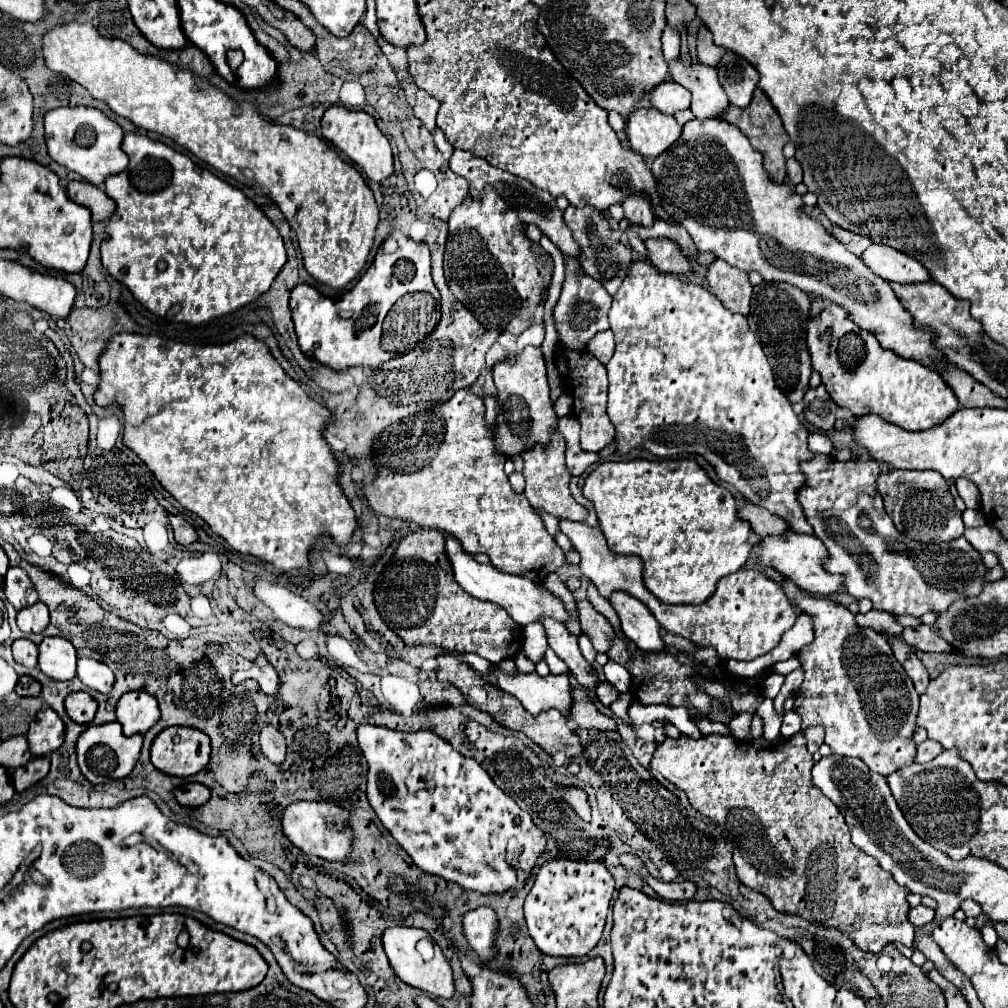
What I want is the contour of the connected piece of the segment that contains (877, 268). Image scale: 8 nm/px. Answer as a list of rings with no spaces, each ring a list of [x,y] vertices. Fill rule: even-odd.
[[[870,245],[862,253],[862,261],[882,279],[896,283],[922,283],[930,279],[926,267],[888,245]]]

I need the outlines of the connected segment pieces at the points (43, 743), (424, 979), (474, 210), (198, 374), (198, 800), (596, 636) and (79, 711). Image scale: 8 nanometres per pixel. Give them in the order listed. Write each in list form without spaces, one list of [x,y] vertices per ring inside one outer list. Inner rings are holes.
[[[46,707],[46,709],[36,713],[34,721],[30,723],[30,729],[28,729],[26,737],[28,737],[30,751],[36,757],[50,755],[64,741],[64,723],[54,709]]]
[[[390,927],[384,931],[382,941],[384,941],[384,951],[390,959],[390,965],[394,969],[394,973],[412,987],[418,987],[422,991],[426,991],[428,995],[434,997],[444,997],[450,999],[454,995],[454,981],[452,981],[452,969],[448,965],[448,961],[444,959],[440,947],[434,943],[434,957],[430,961],[424,961],[422,955],[416,951],[416,943],[424,937],[430,937],[424,929],[416,929],[416,927]]]
[[[486,187],[482,195],[470,193],[450,213],[444,273],[454,297],[462,301],[486,329],[520,335],[530,327],[552,283],[554,263],[542,245],[528,239],[526,223],[514,213],[514,207]],[[538,257],[548,257],[548,261],[540,267]]]
[[[118,333],[106,343],[104,351],[100,353],[100,383],[94,393],[94,401],[100,407],[110,407],[110,405],[122,405],[124,413],[124,435],[122,443],[132,449],[144,463],[146,467],[156,475],[160,485],[188,511],[196,513],[202,517],[210,529],[224,537],[228,545],[240,553],[260,557],[272,565],[276,565],[280,571],[290,571],[290,569],[302,569],[308,567],[308,553],[316,545],[316,541],[324,535],[332,537],[336,543],[344,545],[352,539],[352,533],[356,531],[356,515],[346,501],[340,485],[336,483],[338,477],[338,463],[334,455],[330,453],[330,447],[326,445],[326,439],[322,437],[322,429],[328,425],[330,411],[316,403],[302,387],[298,381],[286,375],[286,371],[280,367],[280,363],[272,357],[268,347],[256,339],[254,335],[246,333],[240,335],[238,339],[222,345],[188,345],[188,343],[178,343],[170,341],[158,335],[138,335],[138,333]]]
[[[182,783],[174,789],[174,797],[180,805],[198,807],[210,799],[210,791],[202,783]]]
[[[576,601],[576,609],[578,609],[578,615],[580,615],[582,633],[590,637],[596,651],[606,653],[612,639],[614,639],[614,629],[608,623],[608,619],[604,615],[600,615],[598,611],[594,611],[590,601]]]
[[[74,691],[64,699],[64,707],[68,711],[68,715],[76,721],[76,723],[90,723],[96,715],[96,701],[84,693],[84,691]]]

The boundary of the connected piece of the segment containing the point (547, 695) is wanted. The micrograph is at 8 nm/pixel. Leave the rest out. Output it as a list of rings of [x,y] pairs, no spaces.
[[[492,665],[488,677],[502,691],[512,693],[532,715],[538,715],[546,709],[558,709],[568,715],[572,697],[570,697],[570,679],[566,675],[540,677],[536,671],[532,673],[506,673],[498,665]]]

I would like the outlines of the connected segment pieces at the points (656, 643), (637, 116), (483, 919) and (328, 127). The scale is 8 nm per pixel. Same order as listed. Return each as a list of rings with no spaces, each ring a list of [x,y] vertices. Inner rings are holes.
[[[614,591],[614,595],[610,595],[610,605],[618,613],[622,631],[630,641],[634,641],[642,651],[662,651],[664,641],[660,637],[660,625],[642,601]]]
[[[640,107],[628,115],[624,137],[632,151],[654,159],[680,137],[680,131],[682,125],[672,115]]]
[[[478,907],[464,915],[464,935],[470,947],[484,961],[488,961],[494,955],[496,927],[498,927],[498,919],[490,907]]]
[[[330,105],[322,117],[322,135],[330,143],[334,143],[340,151],[344,151],[346,157],[354,165],[358,165],[370,179],[382,183],[394,171],[394,159],[392,159],[390,143],[388,143],[386,135],[378,129],[372,115],[358,111],[358,109],[348,109],[344,105]]]

